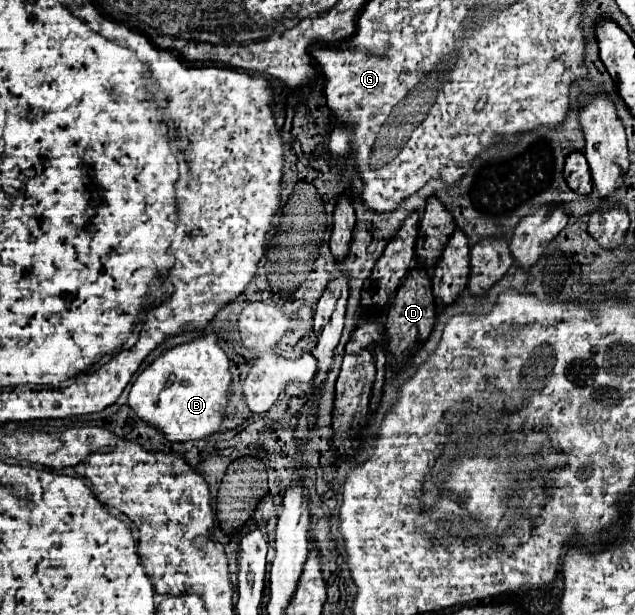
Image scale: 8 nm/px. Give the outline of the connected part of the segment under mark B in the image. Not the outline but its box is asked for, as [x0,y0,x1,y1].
[129,331,231,441]

